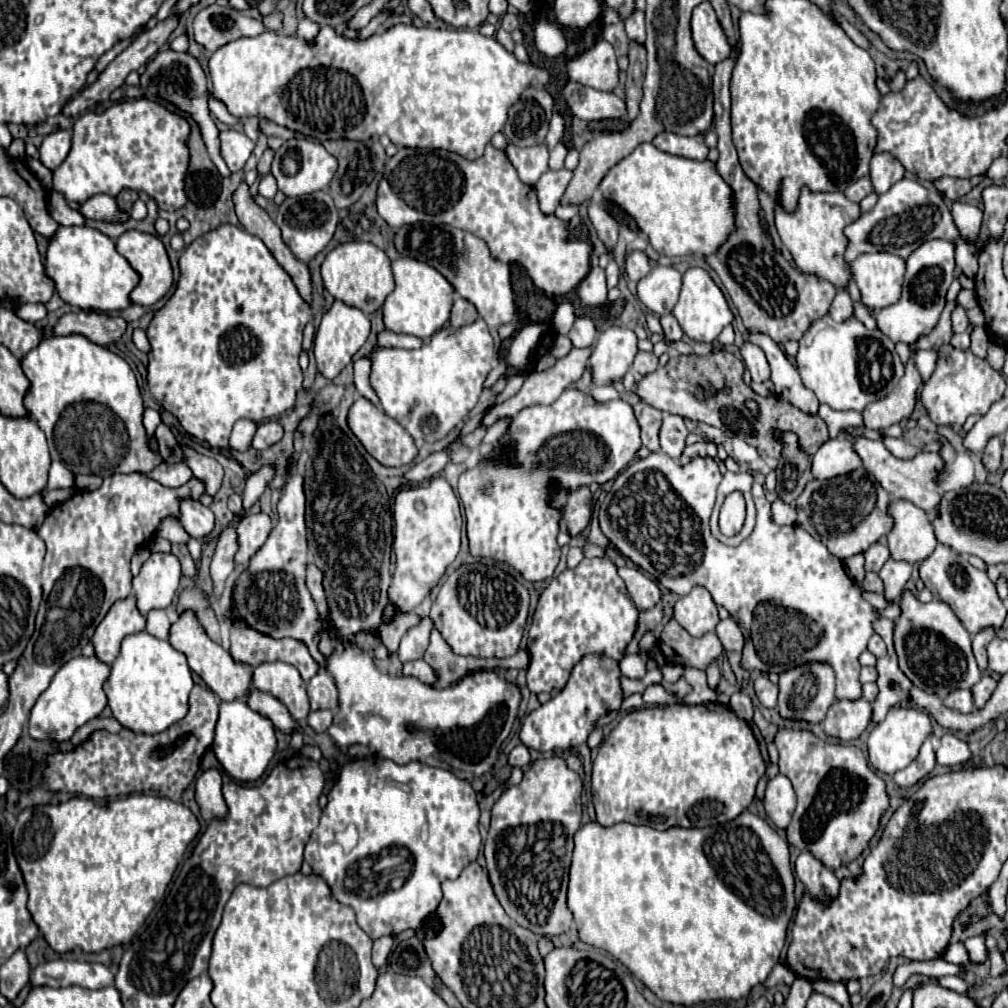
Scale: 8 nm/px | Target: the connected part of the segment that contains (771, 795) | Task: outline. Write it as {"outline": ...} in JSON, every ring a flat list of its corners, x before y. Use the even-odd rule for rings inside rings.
{"outline":[[777,774,775,778,769,780,763,804,765,804,767,816,775,822,777,828,789,826,795,810,795,792,791,782,783,774]]}

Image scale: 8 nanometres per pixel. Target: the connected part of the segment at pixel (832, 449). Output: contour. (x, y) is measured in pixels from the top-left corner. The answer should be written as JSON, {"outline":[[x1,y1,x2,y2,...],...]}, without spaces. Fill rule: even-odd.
{"outline":[[845,438,827,440,811,460,811,472,817,480,849,474,859,466,861,466,861,460,853,452,851,442]]}

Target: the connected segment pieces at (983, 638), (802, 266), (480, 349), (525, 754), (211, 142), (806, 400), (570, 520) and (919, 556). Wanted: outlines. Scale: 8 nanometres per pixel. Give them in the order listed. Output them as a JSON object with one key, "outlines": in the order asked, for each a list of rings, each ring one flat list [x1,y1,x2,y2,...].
{"outlines":[[[983,628,981,632,977,632,973,636,973,654,977,658,977,664,987,670,987,654,985,654,985,648,987,644,995,638,995,628]],[[809,190,801,192,797,212,787,214,779,204,775,204,775,230,781,238,781,244,793,256,797,268,805,274,829,280,837,290,845,290,851,280,851,266,845,262,845,248,849,244,843,228,861,216,859,204,847,200,843,192,825,192,815,194]],[[483,320,463,328,443,328,419,350,375,346,369,354,371,386,389,418,397,420,415,440,437,442,463,422,477,404,493,354,493,338]],[[519,744,515,746,511,752,509,752,509,758,507,758,509,766,519,766,519,768,527,768,531,764,531,756,529,756,529,750,527,746]],[[165,48,165,50,159,50,157,56,153,56,149,62,147,62,147,70,141,74,141,90,143,90,143,96,149,98,149,100,167,100,171,102,181,114,185,116,191,116,199,130,201,130,201,138,207,146,207,152,209,152,209,158,213,160,213,164,217,166,217,170,221,172,221,176,229,176,229,168,227,164,223,162,221,154,219,154,219,130,209,114,209,108,207,108,207,102,209,102,209,88,207,88,207,74,203,72,201,64,197,62,197,58,193,58,191,54,187,52,175,52,171,48]],[[749,330,747,340,765,352,771,366,771,382,775,386,775,394,797,406,801,412,815,416,819,410,819,400,809,388,803,386,797,368,787,360,785,352,763,332]],[[577,488,573,492,553,492,553,508,561,508,561,522,571,536,581,534,581,530,591,520,591,492,589,488]],[[893,500,889,504,893,528,887,534,891,558,905,562,925,560,937,546,931,516,909,500]]]}

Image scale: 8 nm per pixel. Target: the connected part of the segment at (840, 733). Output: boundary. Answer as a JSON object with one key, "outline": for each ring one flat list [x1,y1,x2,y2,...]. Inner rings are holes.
{"outline":[[863,698,849,702,839,700,829,708,827,718,823,720,823,730,827,736,839,738,843,742,859,738,871,722,871,704]]}

